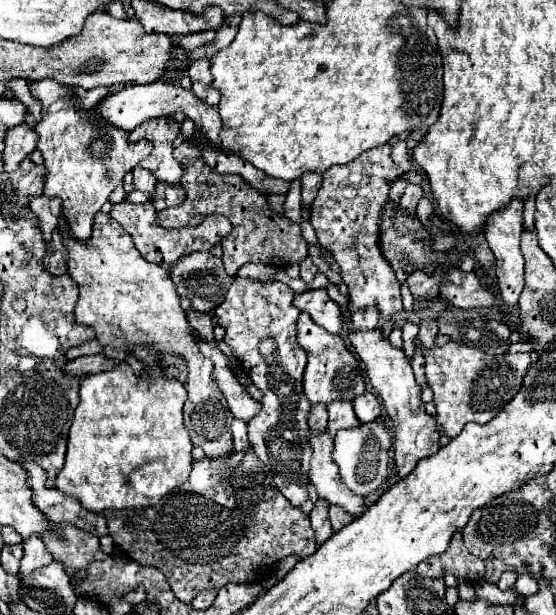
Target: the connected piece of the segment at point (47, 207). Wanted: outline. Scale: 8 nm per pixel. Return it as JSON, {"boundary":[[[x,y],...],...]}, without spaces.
{"boundary":[[[32,197],[30,199],[30,209],[38,215],[40,219],[40,227],[42,227],[42,235],[46,241],[50,241],[52,231],[58,227],[58,217],[62,211],[62,201],[54,199],[54,197]]]}

